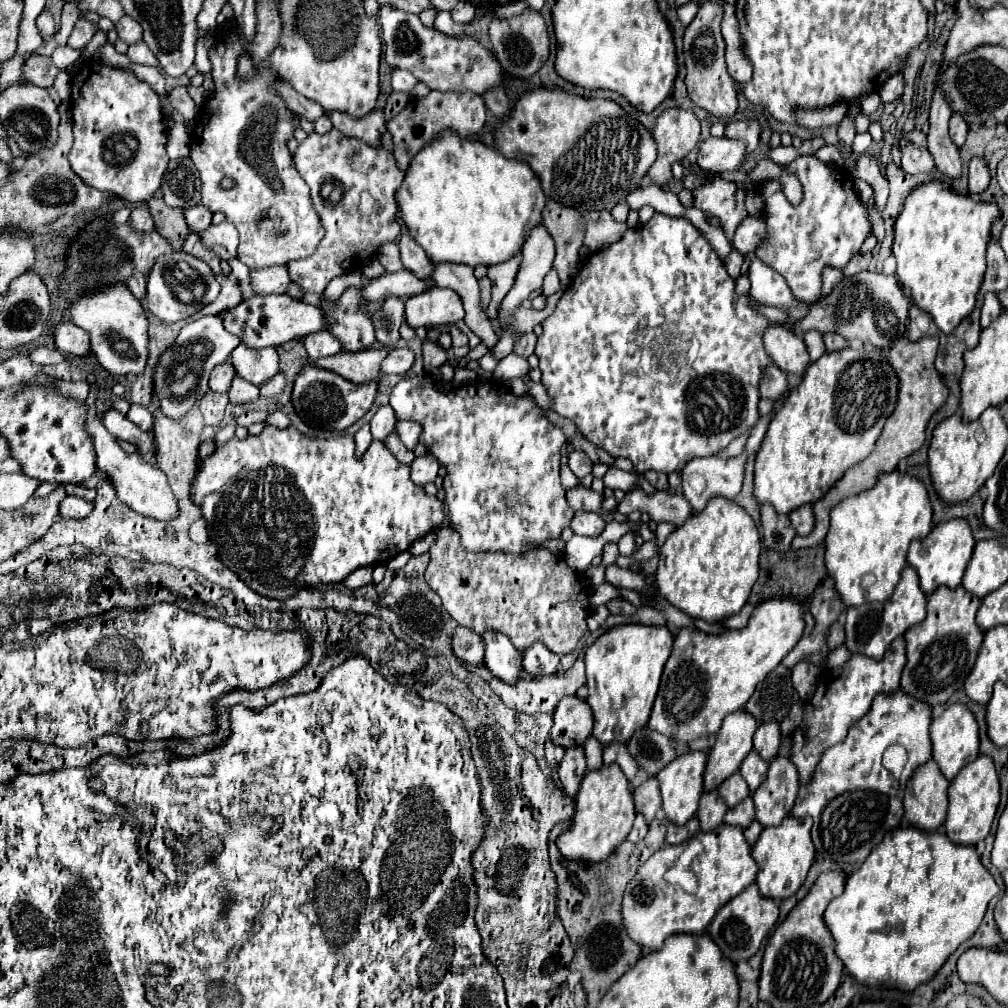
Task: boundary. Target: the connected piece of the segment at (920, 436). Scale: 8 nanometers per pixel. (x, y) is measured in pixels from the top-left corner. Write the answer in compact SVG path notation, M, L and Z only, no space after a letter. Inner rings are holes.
M904 336L904 338L900 338L892 344L892 348L890 348L890 366L894 368L894 372L898 376L898 384L900 384L898 386L896 408L888 416L888 420L884 424L884 430L880 434L880 440L876 440L876 448L868 456L868 460L864 460L864 464L858 464L856 468L850 468L844 474L842 480L838 480L818 502L814 502L816 526L808 536L796 536L794 542L792 542L792 548L822 544L824 536L828 532L828 526L830 526L830 510L834 508L834 504L838 504L840 500L844 500L848 496L856 496L860 492L866 492L866 490L874 488L880 474L884 474L884 472L888 474L888 472L896 470L896 464L902 458L906 458L912 452L922 448L926 424L928 424L930 416L946 402L946 396L948 396L946 382L944 382L942 374L938 374L938 370L934 368L936 350L938 350L938 338L936 336L926 336L926 338L920 338L916 342L912 342Z

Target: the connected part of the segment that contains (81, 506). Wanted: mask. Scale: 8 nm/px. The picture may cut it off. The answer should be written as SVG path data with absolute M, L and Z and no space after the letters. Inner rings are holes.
M68 496L60 504L60 514L70 516L70 518L84 518L84 516L88 516L92 512L92 508L94 508L92 502L86 502L86 500L78 498L78 496Z

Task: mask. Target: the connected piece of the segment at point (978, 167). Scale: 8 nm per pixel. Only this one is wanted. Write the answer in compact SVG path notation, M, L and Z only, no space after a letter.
M974 158L970 162L970 170L968 170L968 190L970 190L970 194L982 194L988 188L988 182L990 182L990 172L988 172L986 160Z

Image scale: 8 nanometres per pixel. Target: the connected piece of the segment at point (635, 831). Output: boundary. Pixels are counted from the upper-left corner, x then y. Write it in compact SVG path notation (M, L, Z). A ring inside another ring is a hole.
M636 814L636 820L634 820L634 828L632 828L632 832L628 834L628 840L630 840L630 842L640 842L640 840L646 836L646 832L648 832L648 824L646 824L644 816Z

